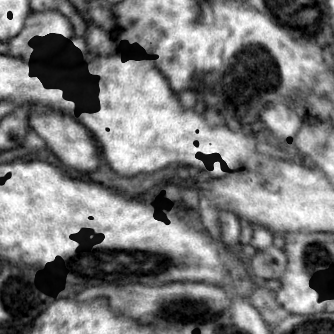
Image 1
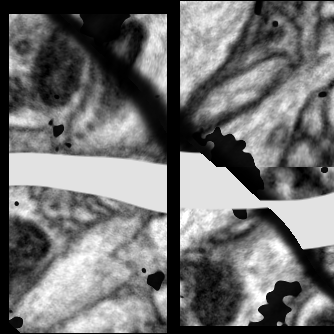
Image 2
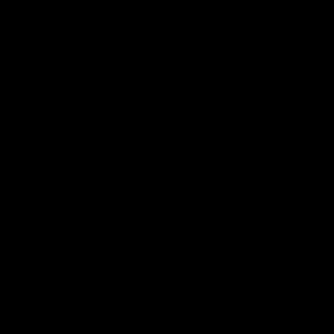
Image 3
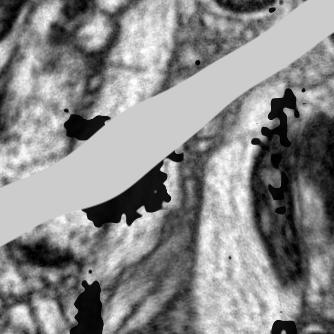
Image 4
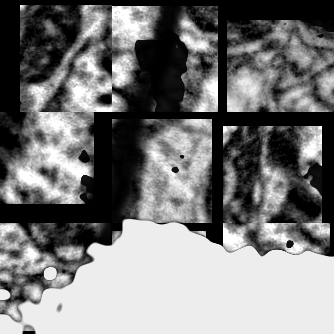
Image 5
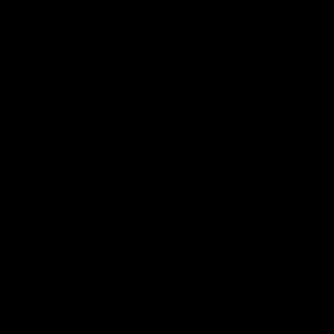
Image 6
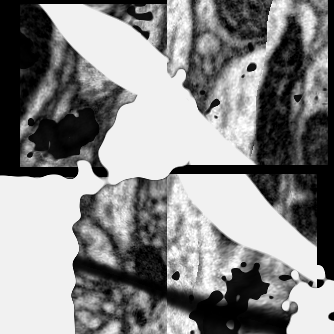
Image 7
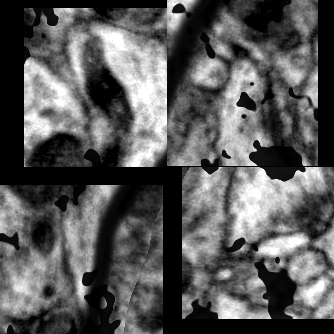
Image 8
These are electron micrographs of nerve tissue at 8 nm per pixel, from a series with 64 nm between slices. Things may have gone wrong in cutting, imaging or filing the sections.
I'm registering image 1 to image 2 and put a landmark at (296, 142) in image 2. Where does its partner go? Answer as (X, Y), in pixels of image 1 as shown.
(92, 55)

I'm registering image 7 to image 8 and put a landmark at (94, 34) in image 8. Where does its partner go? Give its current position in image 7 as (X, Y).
(290, 1)

